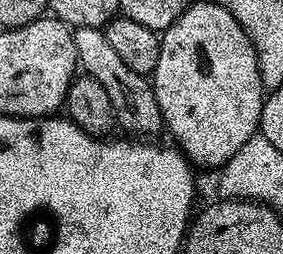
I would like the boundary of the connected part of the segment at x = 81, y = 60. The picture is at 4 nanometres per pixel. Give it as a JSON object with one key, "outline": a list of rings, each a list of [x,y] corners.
{"outline":[[[78,26],[72,31],[74,36],[74,52],[79,69],[90,75],[106,93],[110,95],[110,104],[114,104],[116,121],[129,130],[132,136],[156,136],[159,130],[165,129],[164,117],[160,114],[158,100],[152,91],[152,83],[145,75],[131,70],[118,57],[118,51],[106,40],[103,29],[98,26]]]}

